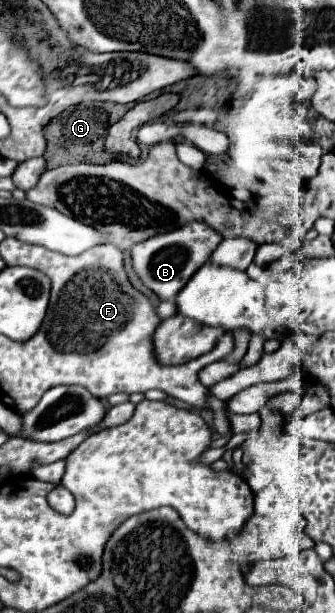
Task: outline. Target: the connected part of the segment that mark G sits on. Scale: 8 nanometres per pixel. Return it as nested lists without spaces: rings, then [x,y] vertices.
[[[84,102],[78,106],[70,106],[66,108],[60,116],[56,116],[46,128],[44,128],[44,136],[48,142],[48,148],[44,152],[46,158],[46,168],[56,168],[62,164],[76,164],[76,162],[92,162],[92,164],[106,164],[110,160],[114,160],[116,156],[106,154],[102,150],[104,138],[108,128],[118,122],[128,110],[132,108],[132,104],[112,104],[112,102]]]

